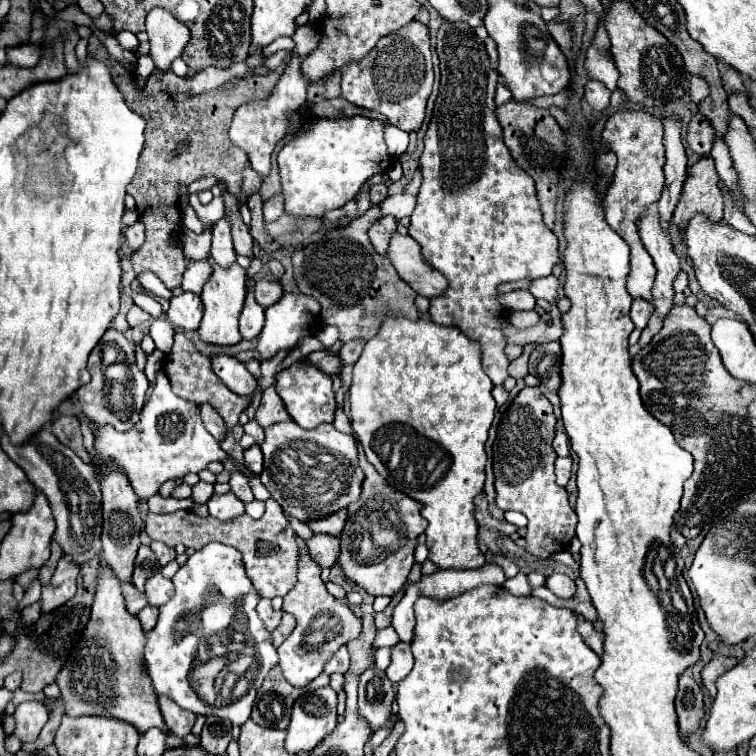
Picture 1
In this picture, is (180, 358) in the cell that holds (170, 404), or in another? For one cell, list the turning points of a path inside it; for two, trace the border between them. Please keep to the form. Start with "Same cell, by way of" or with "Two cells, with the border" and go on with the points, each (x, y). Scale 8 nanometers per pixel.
Two cells, with the border (162, 369), (167, 374), (175, 394), (178, 394), (182, 399), (186, 399), (186, 401), (199, 403)

